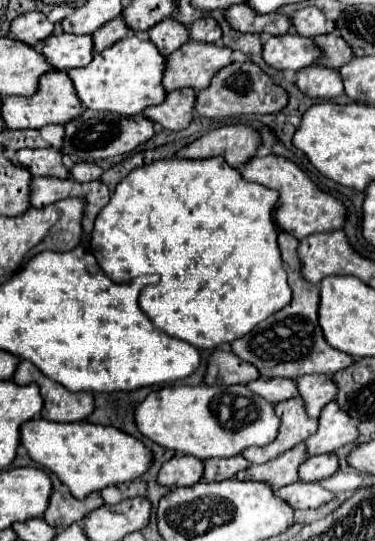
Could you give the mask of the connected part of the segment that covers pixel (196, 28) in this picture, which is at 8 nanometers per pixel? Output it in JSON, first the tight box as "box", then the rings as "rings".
{"box":[191,17,221,43],"rings":[[[201,17],[191,25],[191,39],[205,41],[205,43],[219,43],[221,41],[221,27],[213,17]]]}

